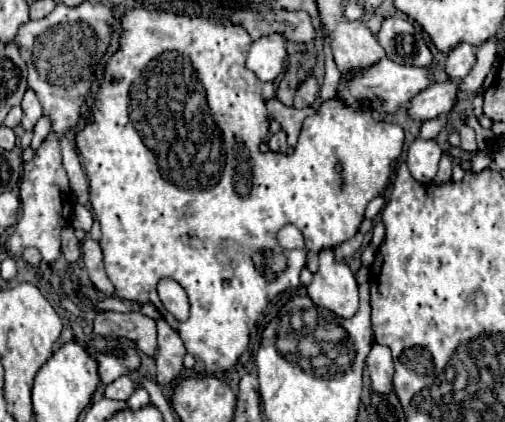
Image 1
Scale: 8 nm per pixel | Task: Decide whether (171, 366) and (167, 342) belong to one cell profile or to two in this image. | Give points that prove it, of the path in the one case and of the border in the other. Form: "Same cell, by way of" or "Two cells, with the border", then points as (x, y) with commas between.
Same cell, by way of (172, 360)

